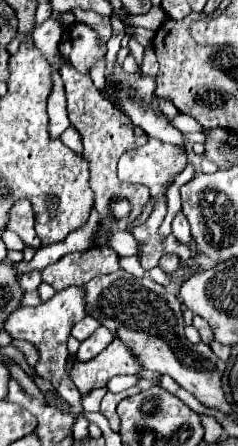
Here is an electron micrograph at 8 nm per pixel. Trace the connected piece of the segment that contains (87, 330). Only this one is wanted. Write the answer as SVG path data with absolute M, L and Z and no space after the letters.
M87 315L87 317L83 317L83 321L79 321L79 323L71 329L71 337L75 337L77 341L83 341L83 339L91 337L97 327L99 327L99 321L95 321L91 315Z

